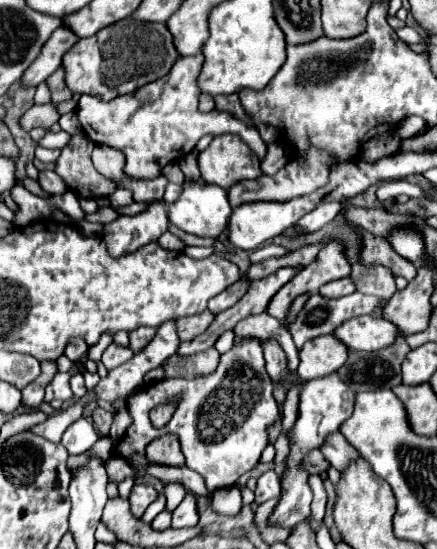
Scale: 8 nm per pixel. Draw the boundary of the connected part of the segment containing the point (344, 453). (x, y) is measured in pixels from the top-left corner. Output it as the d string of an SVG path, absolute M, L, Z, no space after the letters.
M336 432L336 436L332 436L332 440L328 440L328 444L324 444L324 448L320 452L324 452L324 458L336 470L346 470L348 464L358 458L356 448L352 448L340 432Z

